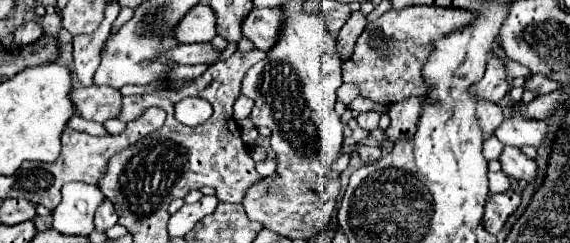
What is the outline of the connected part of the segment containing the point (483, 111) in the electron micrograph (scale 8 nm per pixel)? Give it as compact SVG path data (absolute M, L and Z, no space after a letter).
M479 101L477 103L477 121L479 121L483 137L491 137L493 131L503 123L503 111L495 103Z

